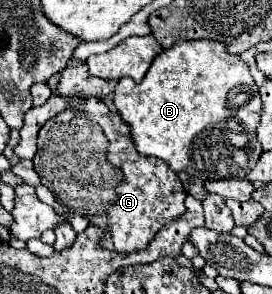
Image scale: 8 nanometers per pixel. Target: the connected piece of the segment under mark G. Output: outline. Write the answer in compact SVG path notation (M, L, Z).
M80 97L84 103L82 107L76 109L66 109L64 113L56 115L46 123L40 133L38 133L38 151L34 155L34 167L36 173L42 179L42 185L46 185L54 199L68 209L72 215L82 215L88 219L90 225L100 227L106 231L100 237L100 247L106 251L116 251L120 255L128 253L138 253L146 251L156 233L180 219L186 213L184 199L186 191L170 167L166 163L154 159L154 157L144 157L136 151L132 139L130 139L130 125L122 121L122 117L114 111L110 111L102 99L86 99Z

